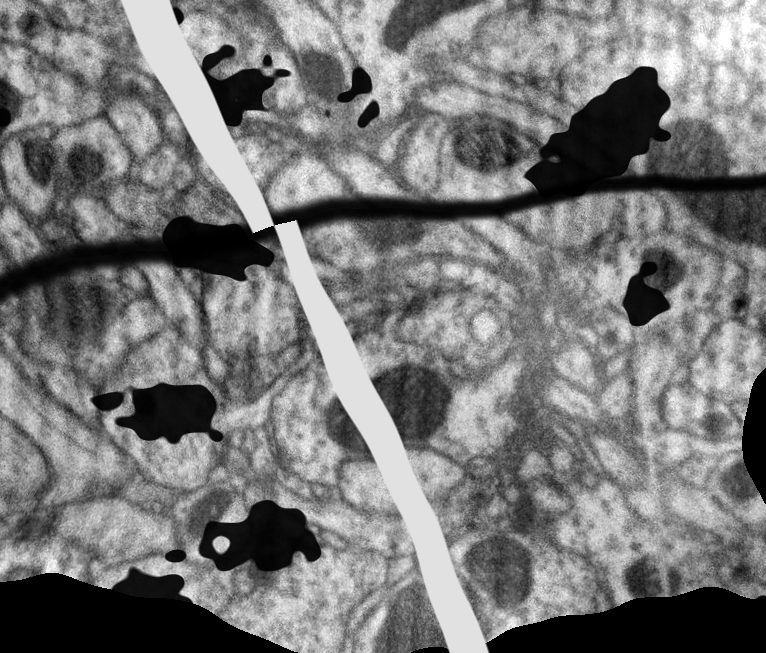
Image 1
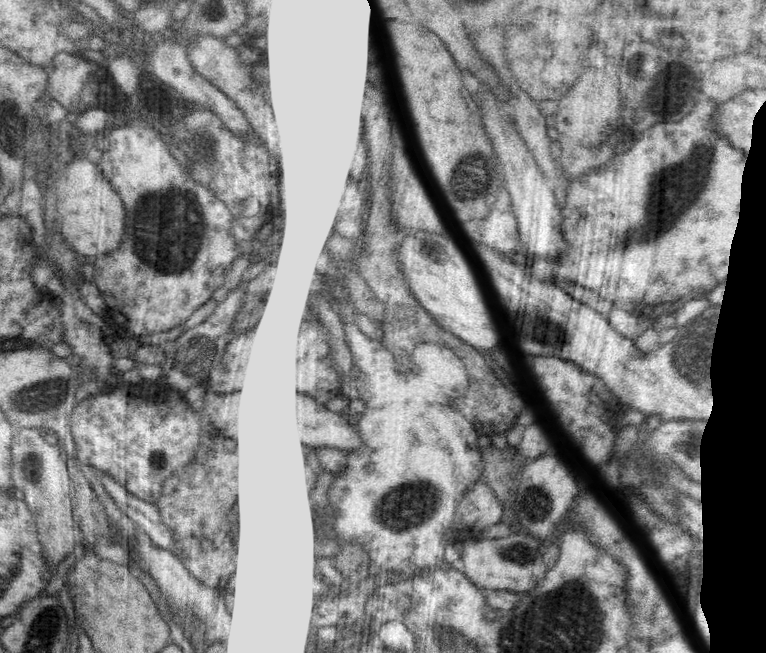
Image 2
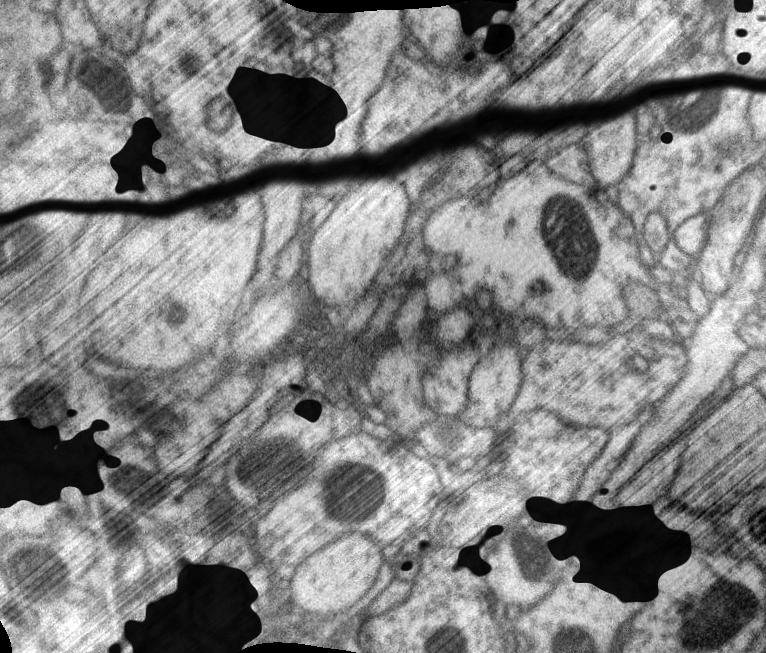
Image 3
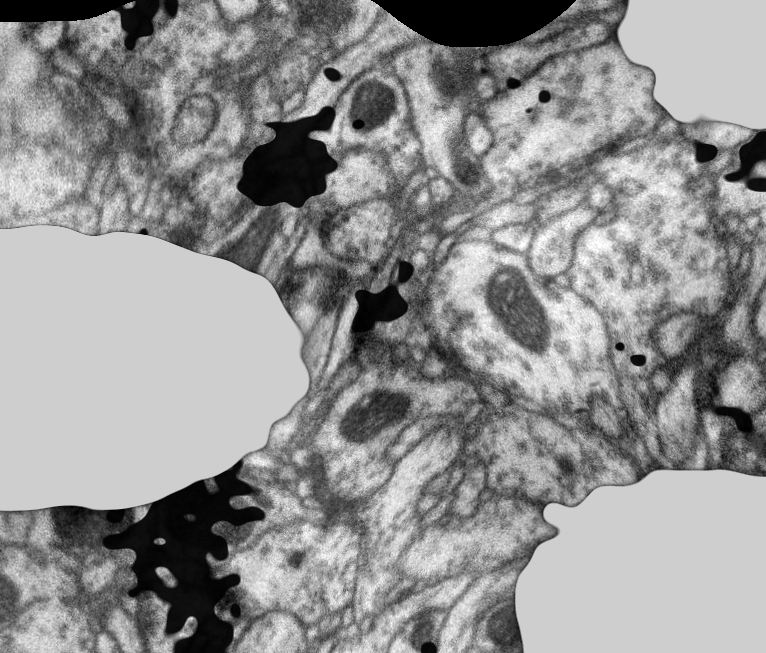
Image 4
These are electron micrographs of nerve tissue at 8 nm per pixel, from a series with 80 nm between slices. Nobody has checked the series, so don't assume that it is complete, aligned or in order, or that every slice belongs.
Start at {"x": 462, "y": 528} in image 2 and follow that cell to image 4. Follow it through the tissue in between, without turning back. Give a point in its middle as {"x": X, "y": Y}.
{"x": 516, "y": 237}

